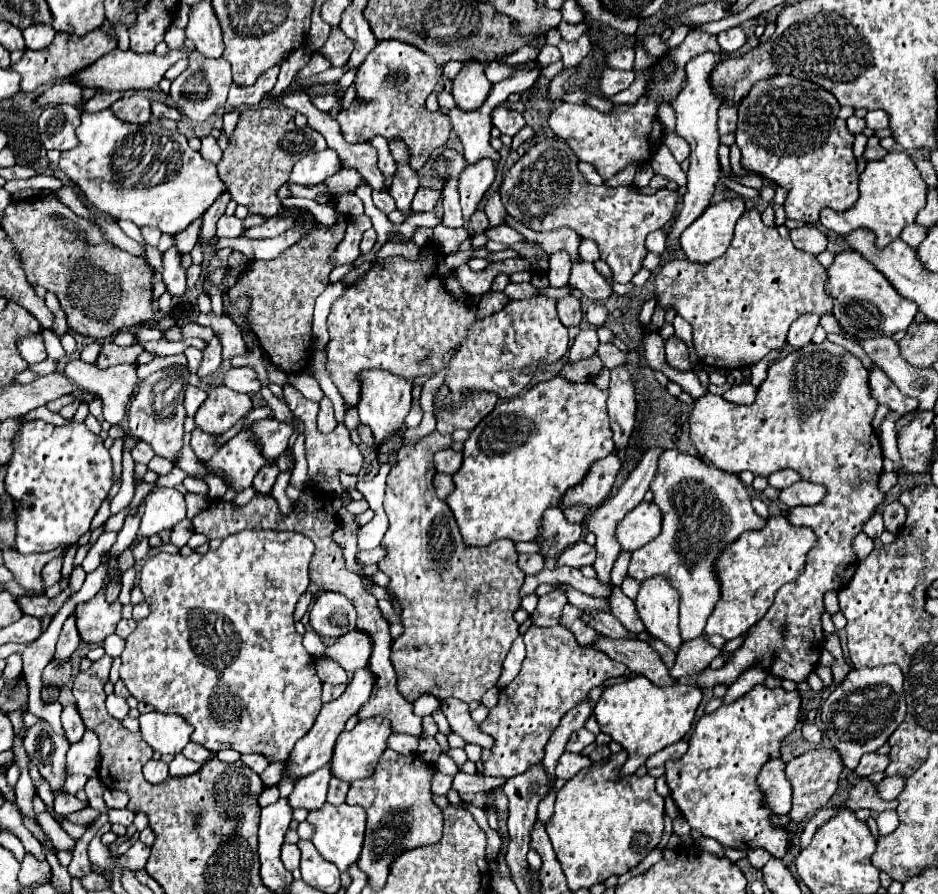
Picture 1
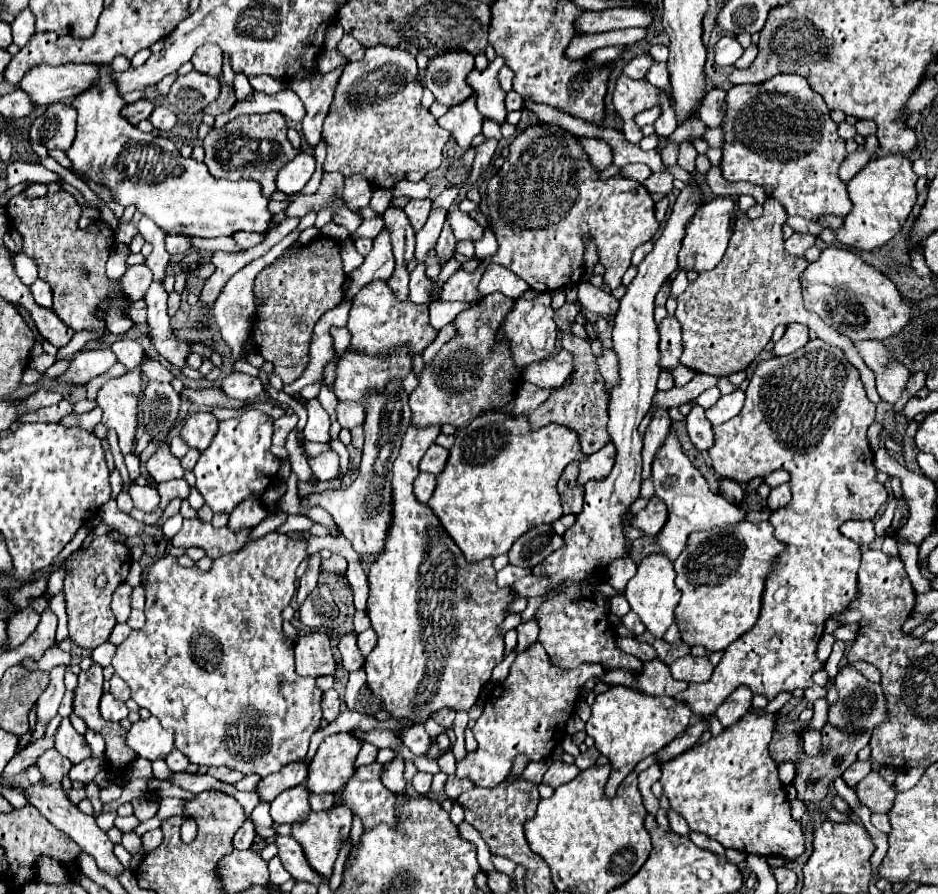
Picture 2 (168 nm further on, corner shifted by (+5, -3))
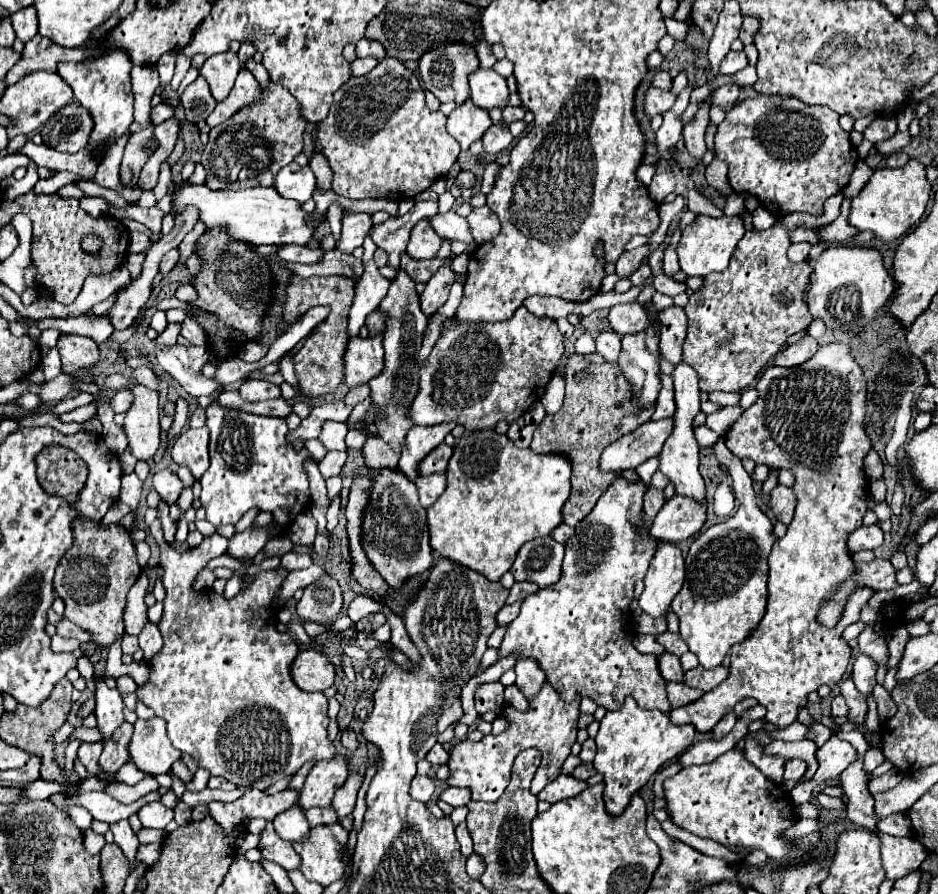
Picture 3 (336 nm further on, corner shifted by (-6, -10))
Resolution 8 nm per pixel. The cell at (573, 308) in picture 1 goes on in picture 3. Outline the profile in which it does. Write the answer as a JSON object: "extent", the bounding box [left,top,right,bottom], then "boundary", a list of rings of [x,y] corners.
{"extent":[531,352,655,526],"boundary":[[[597,352],[587,356],[573,354],[569,356],[565,368],[567,372],[563,408],[553,416],[543,418],[543,422],[537,426],[533,434],[531,450],[535,450],[537,454],[563,454],[571,462],[571,496],[563,506],[563,522],[575,526],[593,510],[597,498],[601,498],[601,494],[615,478],[623,476],[629,482],[639,482],[635,470],[599,470],[599,458],[611,442],[635,430],[639,424],[651,420],[655,406],[651,406],[651,410],[635,410],[635,406],[631,406],[631,384],[627,382],[627,378],[623,378],[623,372],[619,370],[617,362],[607,362]]]}

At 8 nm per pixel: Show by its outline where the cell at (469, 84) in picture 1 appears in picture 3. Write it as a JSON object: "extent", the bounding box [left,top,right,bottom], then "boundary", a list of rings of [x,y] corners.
{"extent":[419,44,479,104],"boundary":[[[451,44],[443,46],[439,50],[431,50],[419,58],[419,76],[423,86],[433,92],[441,102],[453,100],[455,104],[461,104],[469,98],[469,86],[467,86],[467,76],[479,66],[477,54],[473,46],[463,46],[463,44]]]}

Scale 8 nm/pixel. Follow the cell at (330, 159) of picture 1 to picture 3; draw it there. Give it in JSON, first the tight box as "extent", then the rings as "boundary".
{"extent":[273,162,315,202],"boundary":[[[295,162],[283,166],[275,176],[273,188],[283,198],[293,198],[299,202],[307,202],[315,190],[315,174],[309,166],[299,166]]]}

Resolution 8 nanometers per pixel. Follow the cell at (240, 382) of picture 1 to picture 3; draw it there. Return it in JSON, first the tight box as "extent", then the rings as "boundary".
{"extent":[239,380,281,402],"boundary":[[[245,380],[239,388],[239,394],[243,400],[257,402],[257,400],[273,400],[281,396],[279,386],[267,382],[267,380]]]}

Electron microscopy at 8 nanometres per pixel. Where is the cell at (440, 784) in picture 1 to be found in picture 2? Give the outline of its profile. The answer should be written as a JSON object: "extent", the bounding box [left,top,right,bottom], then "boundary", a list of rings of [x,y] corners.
{"extent":[414,773,432,795],"boundary":[[[418,773],[414,779],[414,789],[420,793],[420,795],[426,795],[430,791],[430,783],[432,783],[432,773]]]}

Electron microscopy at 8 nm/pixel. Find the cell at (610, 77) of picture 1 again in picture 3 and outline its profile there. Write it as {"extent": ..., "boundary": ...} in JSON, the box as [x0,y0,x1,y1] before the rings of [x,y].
{"extent":[645,88,675,118],"boundary":[[[649,88],[645,96],[645,112],[649,118],[653,118],[655,114],[665,114],[673,104],[675,104],[675,94],[671,90]]]}

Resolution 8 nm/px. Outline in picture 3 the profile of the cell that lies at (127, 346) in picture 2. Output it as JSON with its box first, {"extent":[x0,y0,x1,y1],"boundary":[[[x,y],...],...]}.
{"extent":[133,366,159,392],"boundary":[[[139,366],[137,370],[133,370],[133,380],[135,380],[137,384],[149,388],[149,390],[159,392],[159,378],[157,378],[155,372],[153,372],[151,368],[147,368],[147,366]]]}

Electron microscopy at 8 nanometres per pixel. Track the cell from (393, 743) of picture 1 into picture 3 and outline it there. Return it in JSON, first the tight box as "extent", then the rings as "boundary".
{"extent":[331,774,363,816],"boundary":[[[351,774],[347,782],[335,792],[335,798],[331,800],[331,806],[339,816],[347,816],[355,808],[355,798],[359,792],[359,786],[363,782],[363,774]]]}

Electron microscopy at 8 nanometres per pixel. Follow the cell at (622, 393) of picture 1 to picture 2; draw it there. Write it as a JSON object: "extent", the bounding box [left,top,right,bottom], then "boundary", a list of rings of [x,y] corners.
{"extent":[596,349,620,397],"boundary":[[[604,349],[604,353],[596,359],[596,363],[600,367],[600,373],[602,373],[604,381],[606,381],[606,395],[610,397],[612,389],[616,387],[616,383],[620,383],[618,381],[620,379],[620,375],[618,375],[618,357],[616,357],[614,351]]]}

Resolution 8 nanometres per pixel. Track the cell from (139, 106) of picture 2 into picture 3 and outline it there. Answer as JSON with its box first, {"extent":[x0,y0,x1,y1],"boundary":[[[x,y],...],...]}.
{"extent":[151,102,173,126],"boundary":[[[165,102],[157,104],[157,106],[151,110],[151,122],[153,122],[155,126],[161,124],[163,120],[171,118],[171,116],[173,116],[173,106],[171,106],[171,104],[165,104]]]}

